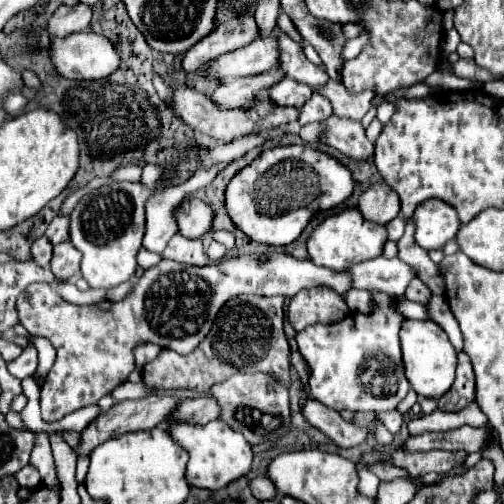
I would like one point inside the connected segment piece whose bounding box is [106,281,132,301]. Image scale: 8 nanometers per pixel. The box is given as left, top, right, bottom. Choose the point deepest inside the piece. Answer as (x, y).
(117, 293)

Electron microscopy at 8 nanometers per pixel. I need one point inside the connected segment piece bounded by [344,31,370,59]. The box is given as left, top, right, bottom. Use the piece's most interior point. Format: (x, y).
(354, 46)

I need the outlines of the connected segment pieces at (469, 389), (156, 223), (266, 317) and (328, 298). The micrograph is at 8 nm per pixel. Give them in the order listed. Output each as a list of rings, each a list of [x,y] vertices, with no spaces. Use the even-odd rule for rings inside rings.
[[[458,353],[456,381],[446,395],[438,399],[438,409],[442,411],[460,411],[474,401],[474,371],[466,353]]]
[[[220,162],[210,169],[198,168],[193,176],[182,183],[172,185],[160,193],[156,193],[146,203],[146,235],[144,235],[144,247],[154,253],[162,253],[168,245],[170,237],[178,231],[174,221],[174,209],[190,195],[190,193],[206,187],[214,177],[224,170],[229,163]]]
[[[240,295],[230,299],[218,313],[208,337],[190,355],[178,355],[162,349],[160,355],[142,371],[142,379],[154,389],[192,389],[208,393],[220,381],[234,373],[274,373],[284,385],[290,381],[290,347],[284,335],[284,301],[282,297]]]
[[[302,289],[288,305],[288,321],[296,331],[314,323],[336,323],[348,313],[344,297],[338,297],[332,289]]]

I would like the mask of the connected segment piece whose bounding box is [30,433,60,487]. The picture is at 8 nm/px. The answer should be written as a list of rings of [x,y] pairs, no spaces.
[[[38,433],[36,435],[36,445],[30,457],[30,463],[40,471],[40,477],[46,485],[60,487],[56,479],[56,469],[54,469],[54,459],[52,459],[52,449],[48,443],[48,433]]]

